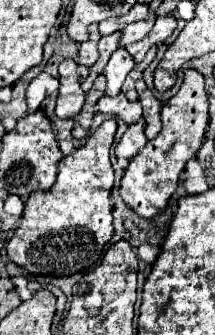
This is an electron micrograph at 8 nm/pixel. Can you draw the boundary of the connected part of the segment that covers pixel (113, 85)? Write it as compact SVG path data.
M118 48L118 50L112 54L112 58L110 58L110 62L108 62L106 70L104 70L104 76L108 78L106 96L118 96L118 94L120 94L120 88L122 88L128 72L130 72L132 68L134 68L134 60L132 60L132 56L128 54L128 50L126 50L126 48Z

